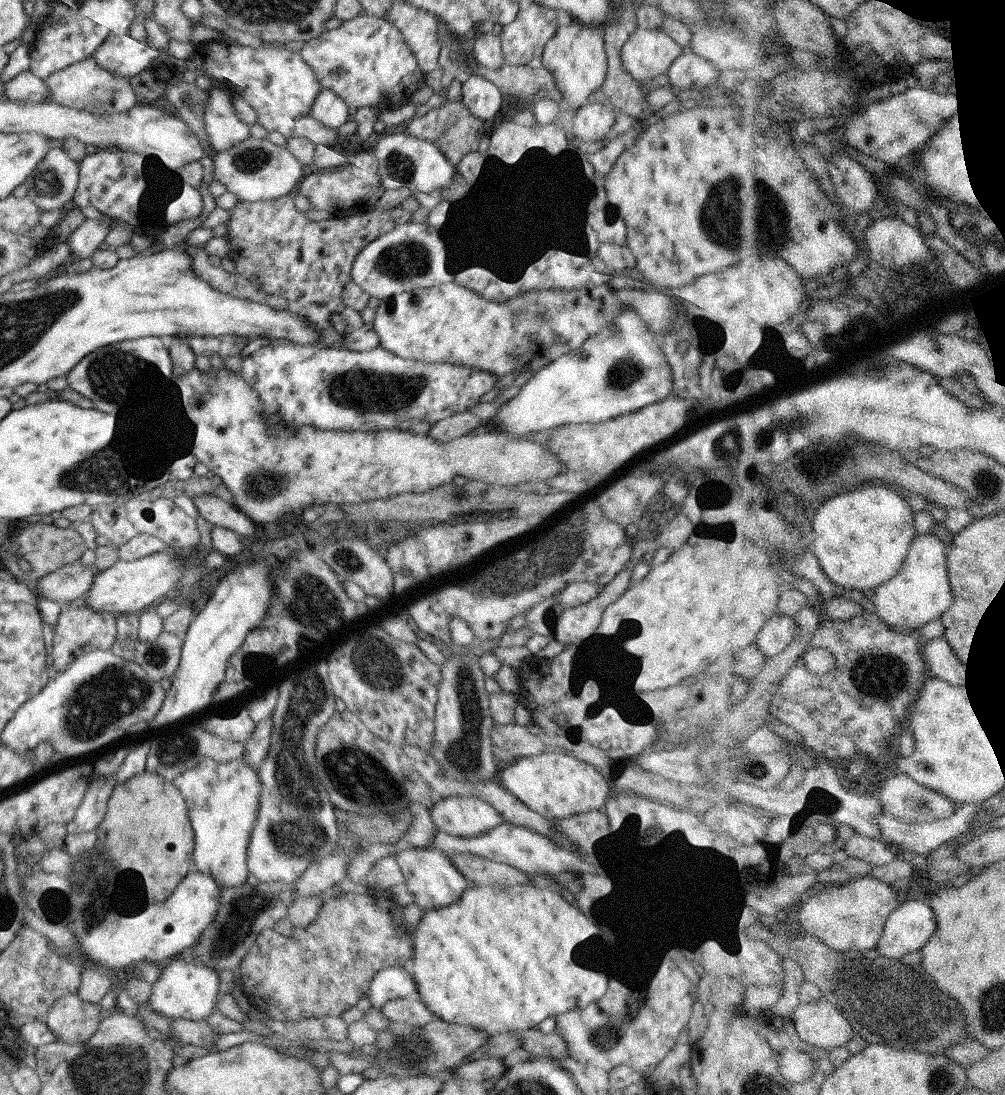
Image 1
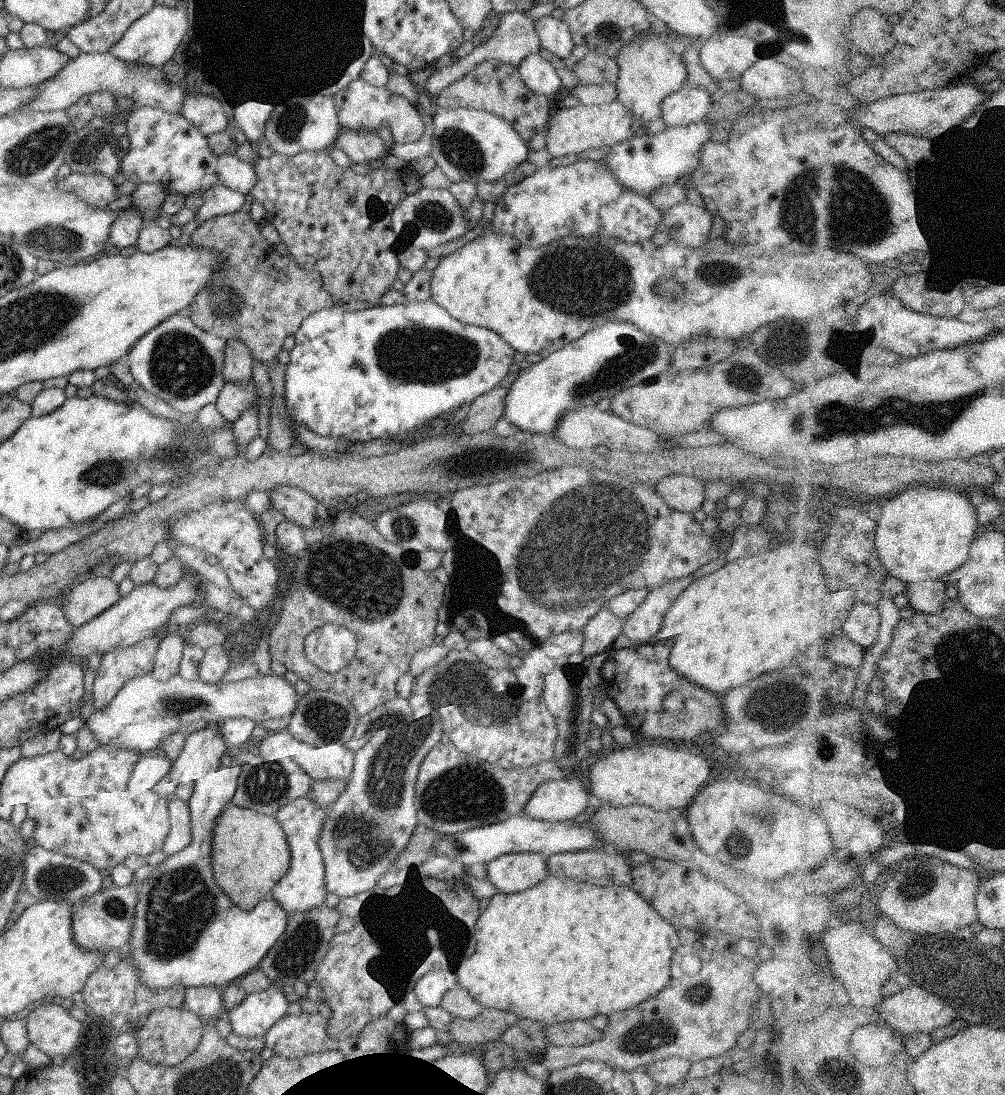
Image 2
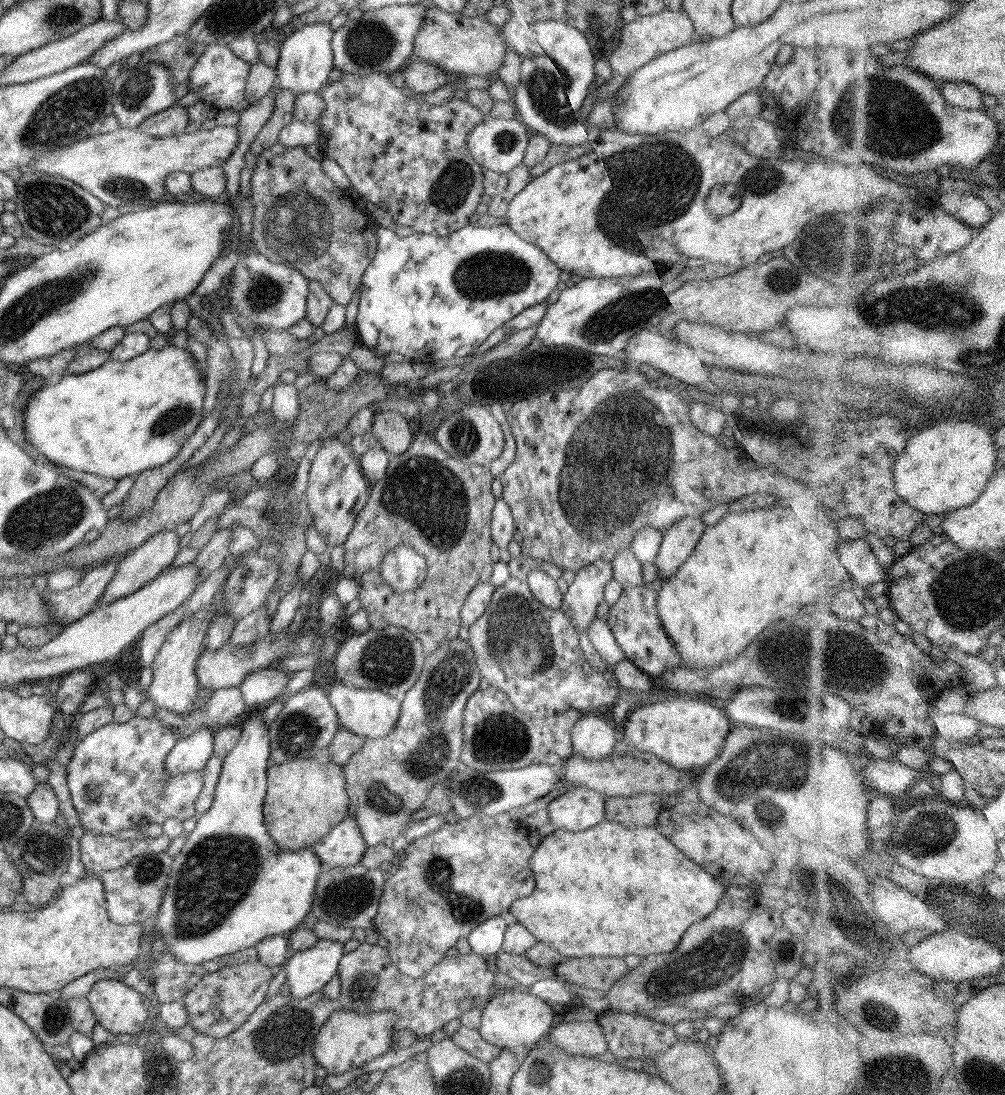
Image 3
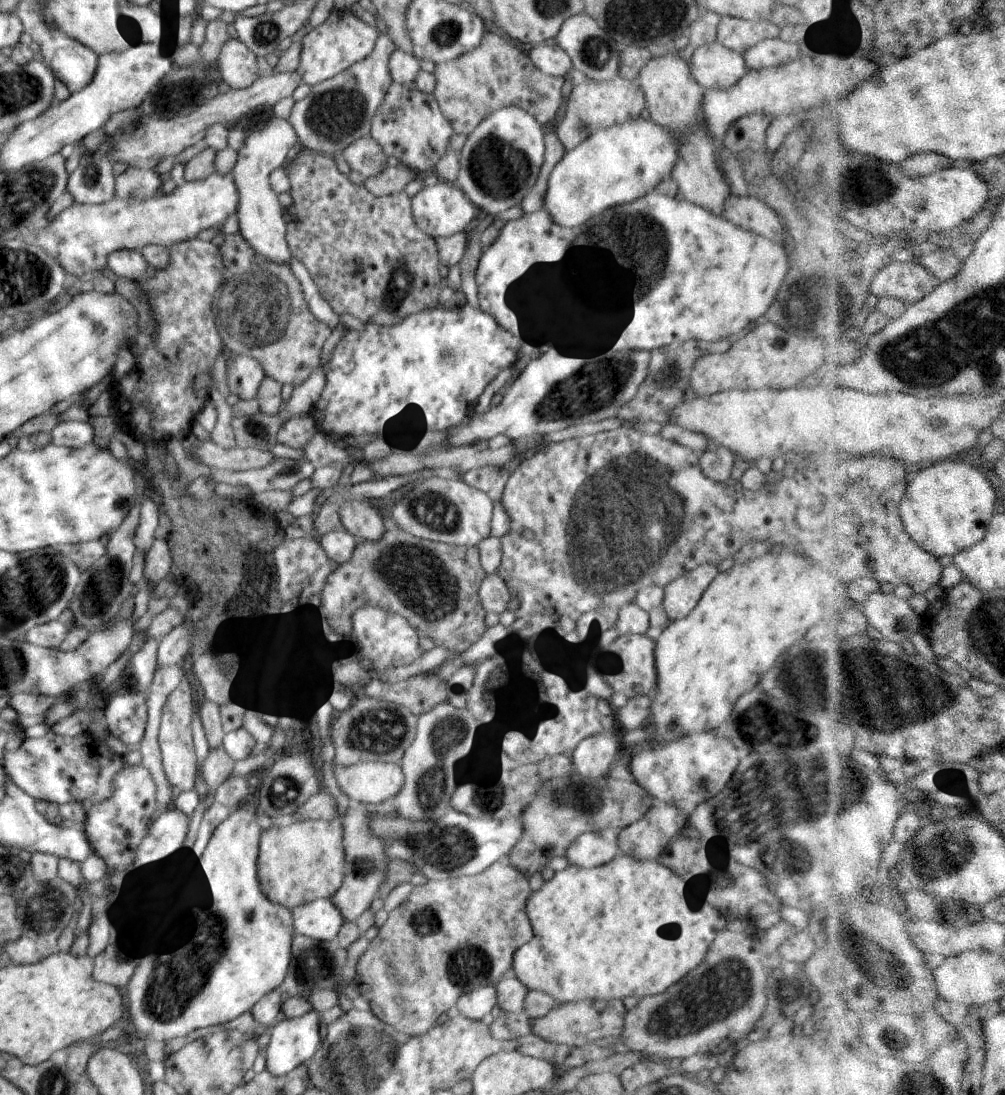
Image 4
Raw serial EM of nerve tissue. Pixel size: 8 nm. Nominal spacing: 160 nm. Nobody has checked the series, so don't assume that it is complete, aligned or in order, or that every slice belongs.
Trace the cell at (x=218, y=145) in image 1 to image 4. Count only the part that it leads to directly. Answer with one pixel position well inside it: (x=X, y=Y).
(x=262, y=221)

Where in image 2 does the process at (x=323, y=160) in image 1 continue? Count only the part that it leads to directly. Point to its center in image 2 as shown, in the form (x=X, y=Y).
(x=361, y=107)

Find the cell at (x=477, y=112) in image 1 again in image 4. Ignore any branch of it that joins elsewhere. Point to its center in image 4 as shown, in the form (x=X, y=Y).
(x=552, y=59)

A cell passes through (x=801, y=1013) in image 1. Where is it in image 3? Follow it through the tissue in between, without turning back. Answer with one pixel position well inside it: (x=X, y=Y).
(x=954, y=956)

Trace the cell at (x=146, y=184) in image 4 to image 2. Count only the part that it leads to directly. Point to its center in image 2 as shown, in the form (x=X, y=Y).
(x=97, y=190)

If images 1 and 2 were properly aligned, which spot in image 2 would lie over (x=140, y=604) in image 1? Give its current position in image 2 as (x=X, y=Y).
(x=181, y=615)

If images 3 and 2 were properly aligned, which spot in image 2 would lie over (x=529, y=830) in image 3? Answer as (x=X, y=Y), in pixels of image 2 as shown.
(x=486, y=881)

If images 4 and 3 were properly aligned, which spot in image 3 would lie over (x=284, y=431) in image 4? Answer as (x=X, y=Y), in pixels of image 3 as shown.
(x=338, y=342)

